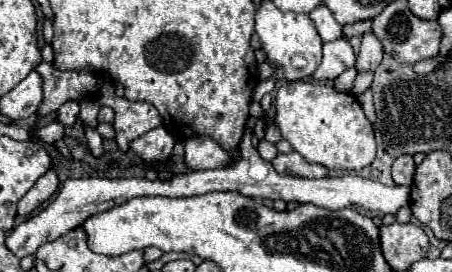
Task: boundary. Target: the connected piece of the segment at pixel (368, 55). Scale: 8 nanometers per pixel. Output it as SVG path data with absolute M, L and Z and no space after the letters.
M372 31L364 33L360 53L356 59L356 69L358 71L374 71L380 65L382 55L384 55L384 49L382 49L380 39L376 39L376 35L372 35Z

